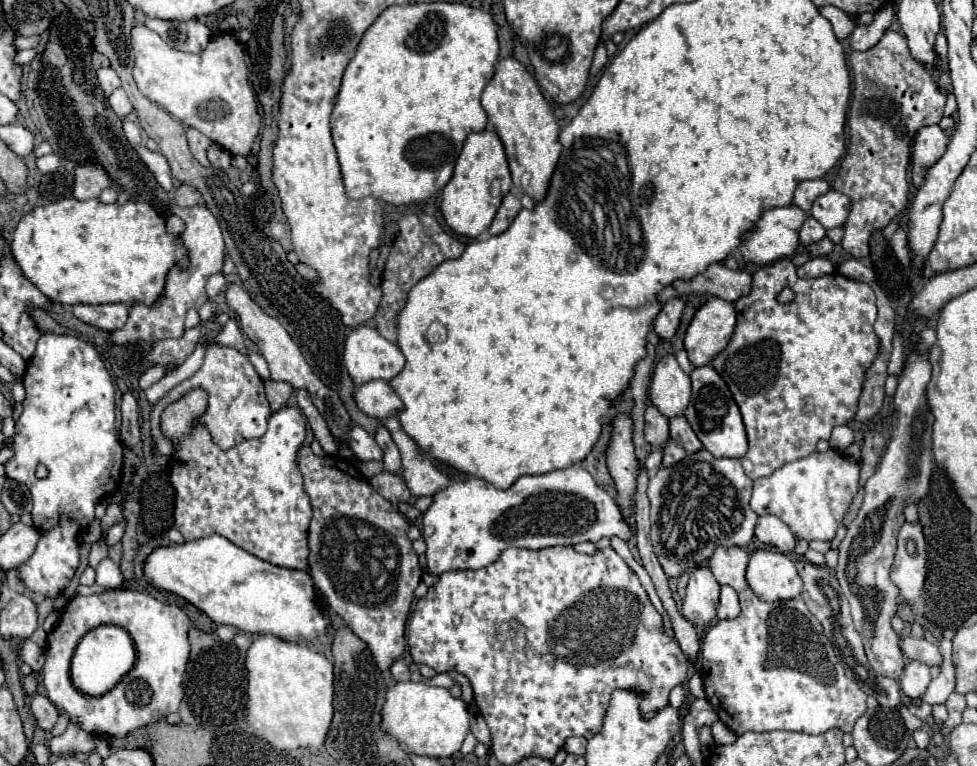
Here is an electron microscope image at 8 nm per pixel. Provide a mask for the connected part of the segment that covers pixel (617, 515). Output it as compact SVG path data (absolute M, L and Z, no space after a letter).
M581 467L557 469L545 475L523 475L509 489L497 489L485 479L467 477L465 481L451 481L443 491L437 491L433 505L423 515L423 539L427 543L427 569L435 575L455 569L481 569L491 565L503 549L525 547L543 549L551 545L575 545L581 541L599 541L601 537L621 537L629 541L633 529L619 511L611 495L601 489L593 477Z

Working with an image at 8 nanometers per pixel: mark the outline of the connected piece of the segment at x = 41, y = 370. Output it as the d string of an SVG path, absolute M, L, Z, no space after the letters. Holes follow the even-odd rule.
M43 333L41 339L37 341L37 351L33 355L33 359L27 363L27 373L23 377L23 385L25 385L25 401L23 401L23 413L21 417L15 421L15 437L13 437L13 449L15 449L15 457L11 461L7 461L5 469L7 469L7 477L19 481L19 483L25 483L31 491L31 497L33 497L33 521L35 521L35 527L41 531L41 539L37 543L37 549L35 553L19 567L19 575L25 583L27 589L35 591L35 593L41 593L45 597L55 597L57 593L61 593L71 577L75 575L77 567L79 567L79 551L77 551L77 543L75 543L75 537L79 535L79 531L89 525L93 521L93 513L95 513L95 503L103 497L109 497L113 495L117 489L119 489L119 483L121 483L121 471L123 471L123 445L117 437L117 427L115 427L115 389L113 389L113 383L111 383L111 377L99 357L99 353L93 345L89 345L87 341L83 339L77 339L77 337L71 337L71 335L55 335L55 333ZM37 463L43 463L47 469L49 469L49 475L45 479L37 479L35 477L35 467Z

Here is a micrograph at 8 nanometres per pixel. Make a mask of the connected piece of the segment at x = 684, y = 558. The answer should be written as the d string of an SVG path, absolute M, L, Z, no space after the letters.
M701 449L687 455L673 467L661 467L649 481L651 501L651 541L663 571L679 577L683 567L701 565L709 559L715 547L743 547L755 535L759 515L751 511L749 497L753 481L745 475L739 459L715 459L709 451Z

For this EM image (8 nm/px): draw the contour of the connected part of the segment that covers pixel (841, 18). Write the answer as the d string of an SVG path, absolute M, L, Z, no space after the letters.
M821 7L819 13L833 25L833 31L835 31L835 37L841 41L841 39L847 39L851 35L851 31L855 29L855 19L851 15L847 15L845 11L837 9L837 7Z

